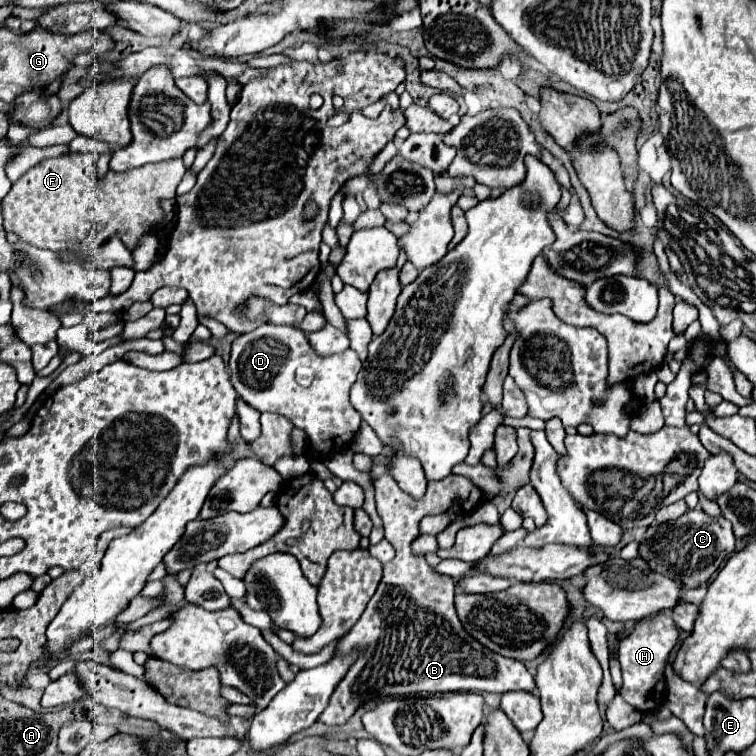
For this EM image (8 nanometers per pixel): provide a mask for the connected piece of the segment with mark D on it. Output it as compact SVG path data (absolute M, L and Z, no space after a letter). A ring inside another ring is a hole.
M258 326L248 334L240 334L232 342L230 356L230 382L246 404L256 408L258 412L274 412L288 418L296 428L302 428L308 434L310 456L326 458L330 452L344 450L350 446L354 434L360 428L360 416L352 410L350 404L350 388L356 382L356 376L362 368L354 350L344 350L338 356L318 356L306 340L306 334L294 326Z

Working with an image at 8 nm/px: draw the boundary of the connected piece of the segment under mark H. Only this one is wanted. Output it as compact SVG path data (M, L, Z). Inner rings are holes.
M656 614L652 618L640 620L634 628L634 632L620 642L618 660L622 666L622 698L632 704L640 712L654 712L658 706L654 706L654 696L664 692L664 668L670 660L672 648L678 644L678 628L672 622L670 614Z

